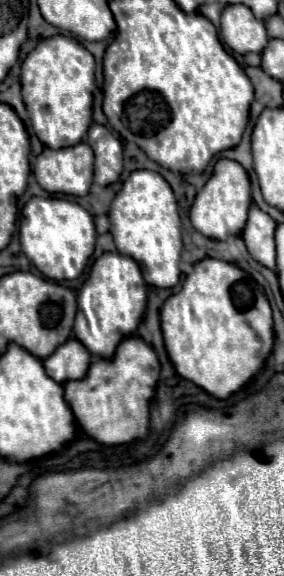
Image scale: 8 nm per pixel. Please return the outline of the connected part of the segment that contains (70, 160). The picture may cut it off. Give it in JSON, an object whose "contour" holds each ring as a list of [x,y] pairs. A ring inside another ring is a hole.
{"contour":[[[80,142],[72,148],[44,148],[34,162],[34,176],[38,184],[50,194],[86,196],[94,174],[94,152]]]}

